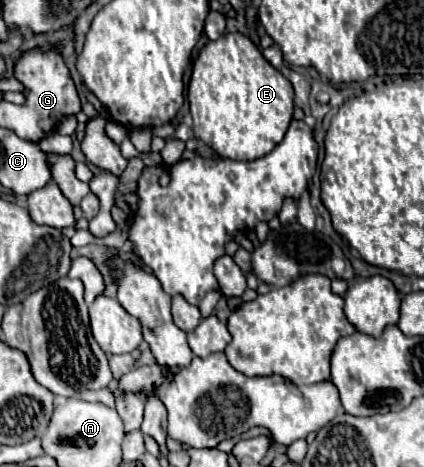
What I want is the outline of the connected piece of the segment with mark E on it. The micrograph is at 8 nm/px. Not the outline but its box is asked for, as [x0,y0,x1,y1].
[188,32,294,160]

